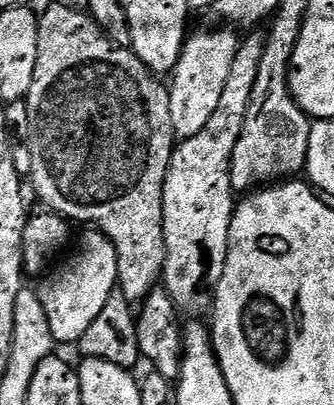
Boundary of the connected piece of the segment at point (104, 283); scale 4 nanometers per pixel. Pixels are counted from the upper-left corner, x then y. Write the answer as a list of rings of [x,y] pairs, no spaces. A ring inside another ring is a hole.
[[[93,228],[90,231],[90,234],[82,236],[77,251],[69,259],[66,257],[44,279],[46,282],[39,286],[41,303],[51,324],[54,343],[57,344],[80,343],[83,332],[91,328],[91,320],[95,320],[95,316],[103,312],[103,304],[107,304],[107,300],[119,286],[116,244],[100,229]]]

